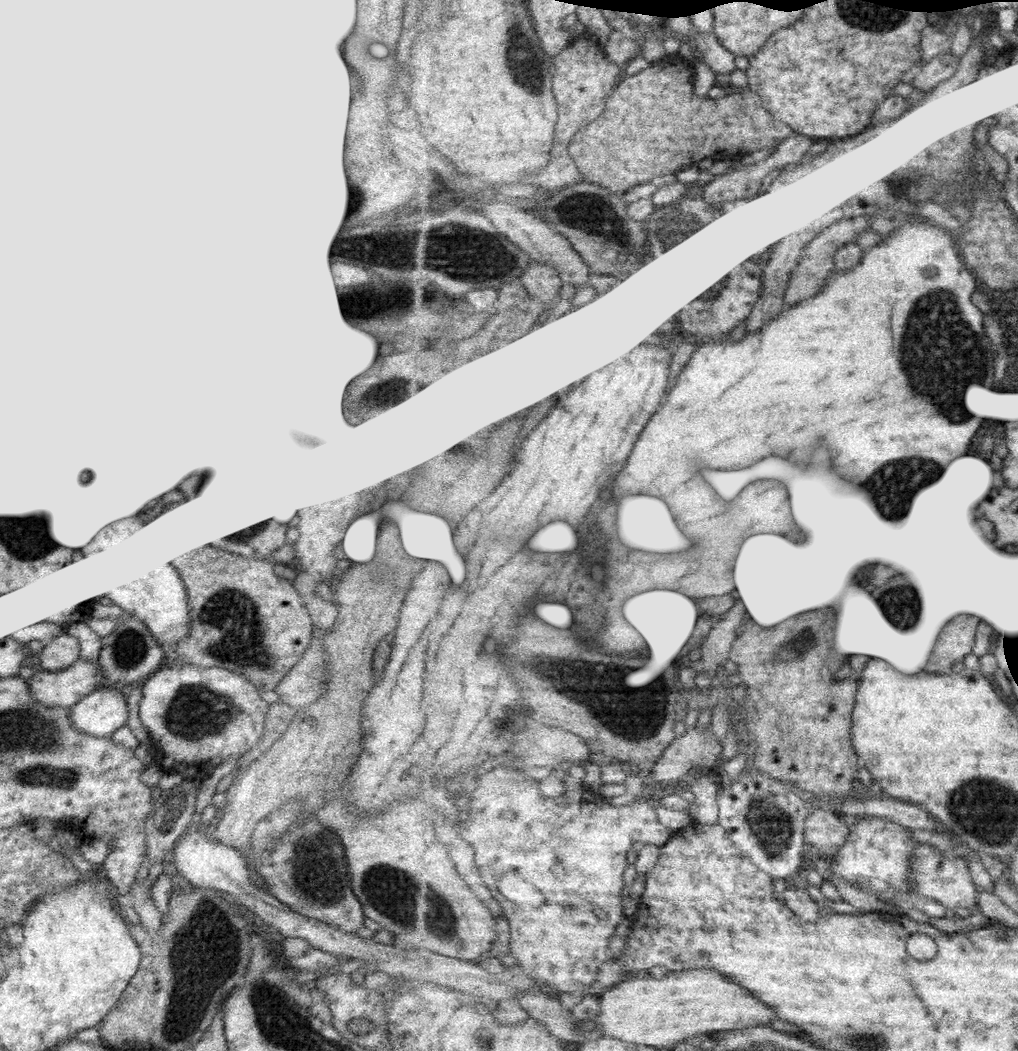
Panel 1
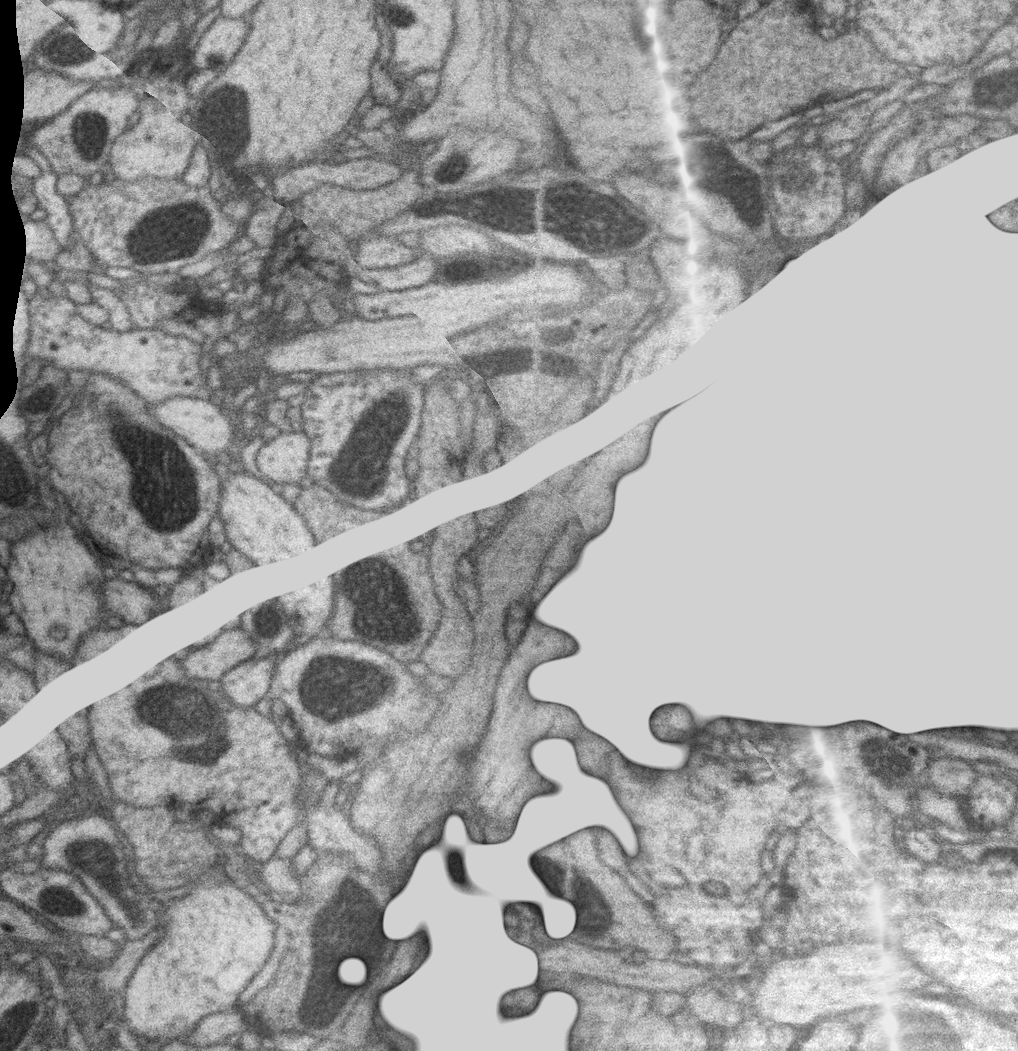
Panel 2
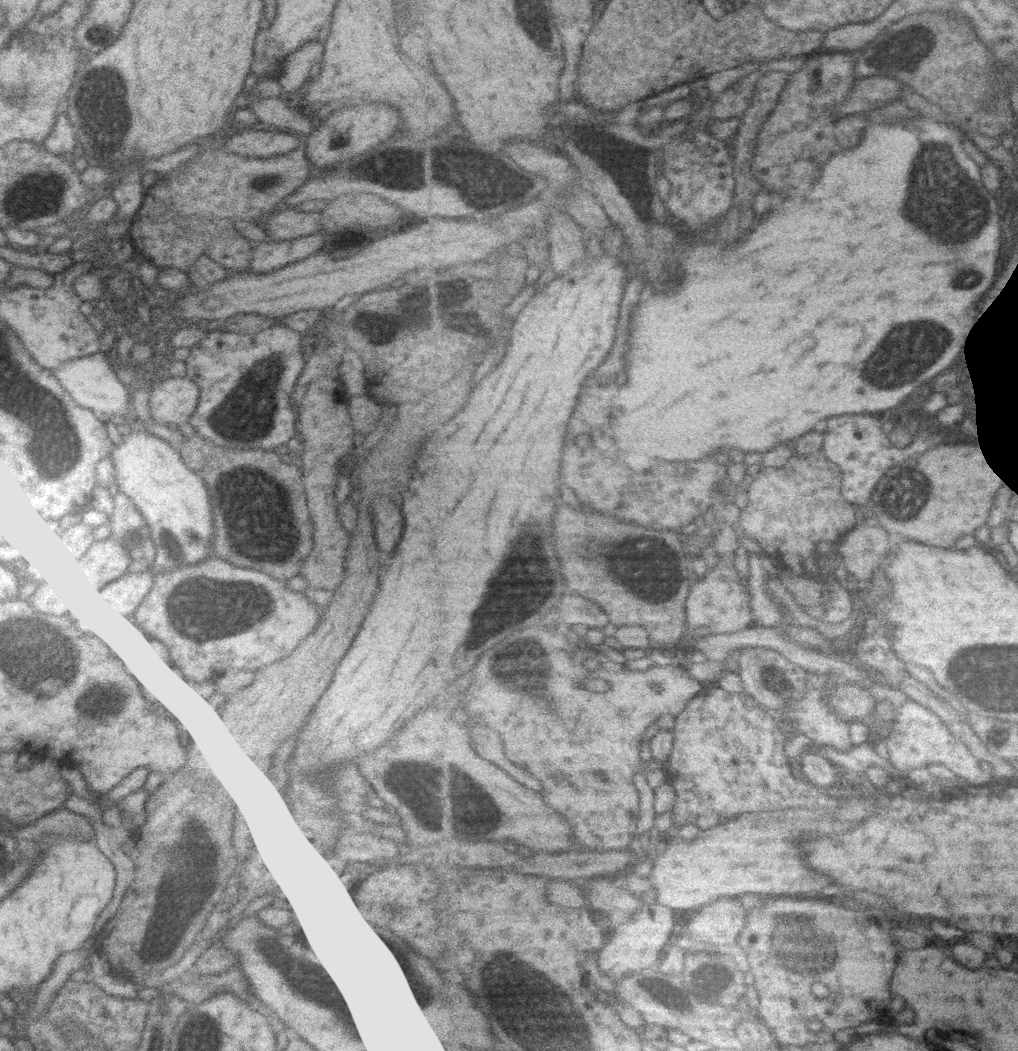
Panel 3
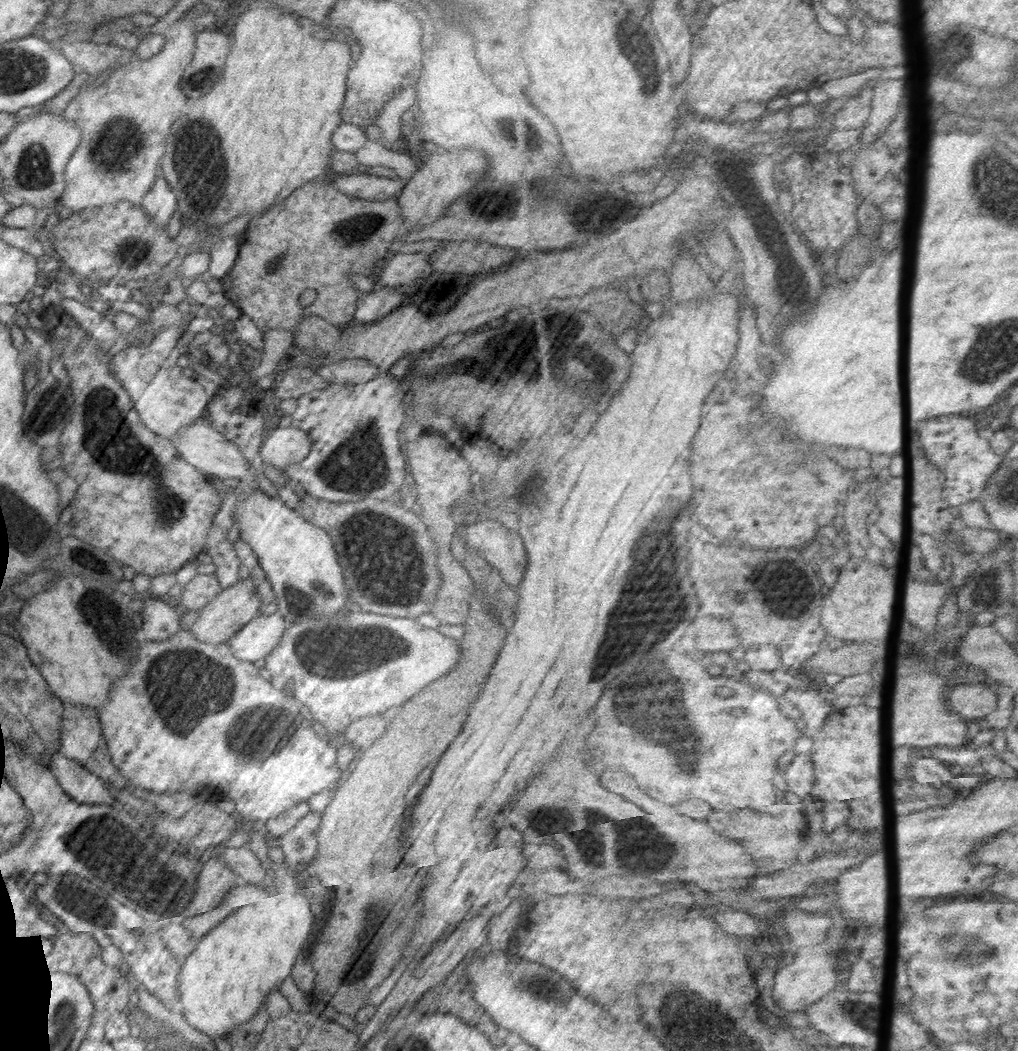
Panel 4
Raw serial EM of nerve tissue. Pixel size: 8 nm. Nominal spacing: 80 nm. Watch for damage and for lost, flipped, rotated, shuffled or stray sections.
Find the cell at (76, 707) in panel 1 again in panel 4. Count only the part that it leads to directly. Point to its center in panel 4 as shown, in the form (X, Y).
(259, 637)

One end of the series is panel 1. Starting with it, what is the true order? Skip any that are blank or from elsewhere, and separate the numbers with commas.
1, 2, 3, 4

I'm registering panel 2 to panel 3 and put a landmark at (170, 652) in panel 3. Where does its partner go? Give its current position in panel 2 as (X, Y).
(302, 729)

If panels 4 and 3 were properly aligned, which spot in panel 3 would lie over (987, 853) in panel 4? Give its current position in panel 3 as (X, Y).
(837, 857)

